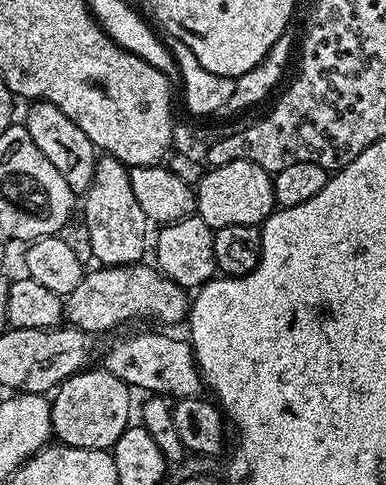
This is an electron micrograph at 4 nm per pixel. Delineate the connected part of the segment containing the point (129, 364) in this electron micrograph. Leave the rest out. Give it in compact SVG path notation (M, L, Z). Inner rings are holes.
M141 333L139 335L135 335L133 337L129 337L117 344L115 344L105 355L103 361L101 361L102 368L109 370L109 372L115 375L117 378L121 379L125 382L129 387L135 388L136 390L143 389L145 391L153 391L155 393L161 393L163 397L169 397L165 395L171 395L174 400L183 399L185 397L197 397L200 396L204 392L205 386L203 383L203 376L199 373L199 365L195 361L195 355L192 351L191 344L188 340L177 339L175 337L171 337L169 335L165 335L163 333Z

